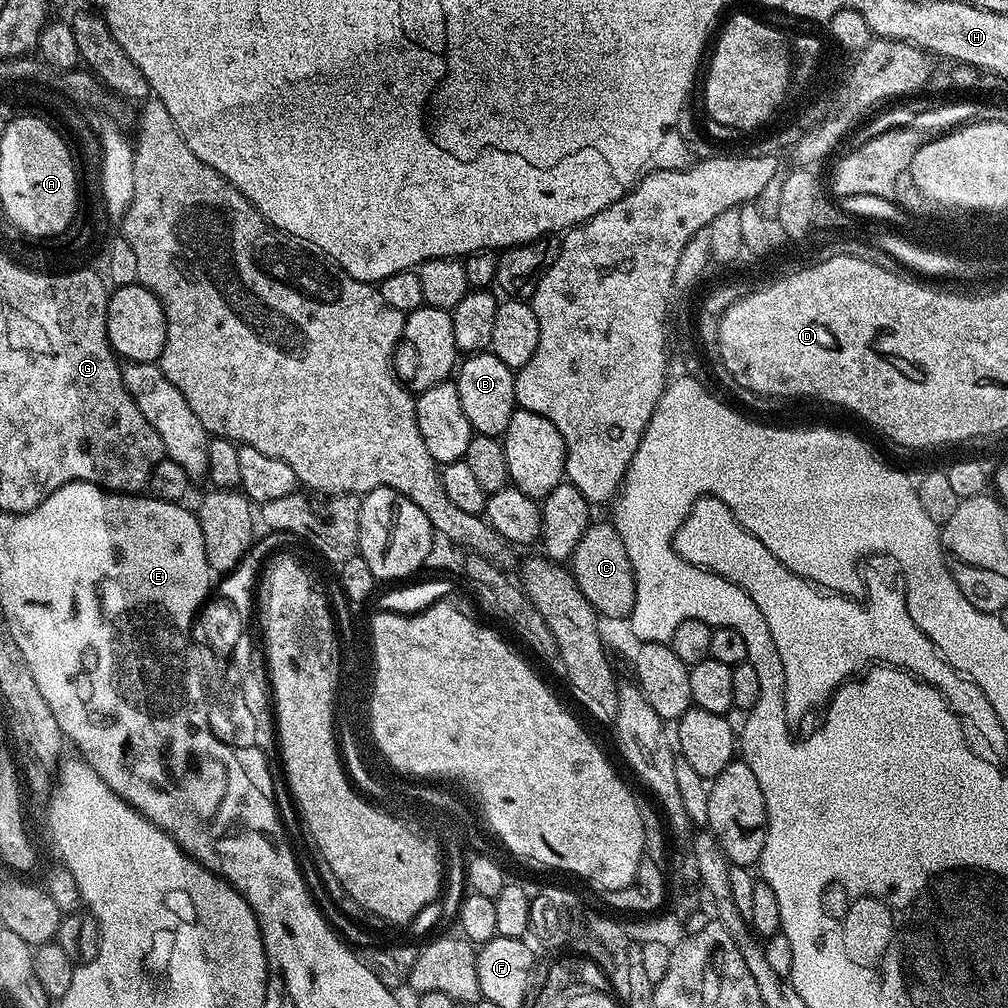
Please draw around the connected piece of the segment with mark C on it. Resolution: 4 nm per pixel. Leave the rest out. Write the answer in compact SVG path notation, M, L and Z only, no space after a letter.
M593 522L582 534L578 546L570 557L570 571L578 582L578 588L594 606L601 617L609 616L612 620L631 617L636 597L636 579L630 562L630 554L626 554L626 546L622 546L622 538L618 534L615 523L599 524Z

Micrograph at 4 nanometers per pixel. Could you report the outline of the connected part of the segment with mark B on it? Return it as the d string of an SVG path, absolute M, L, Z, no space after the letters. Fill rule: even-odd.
M491 350L473 352L459 361L458 371L454 376L458 398L462 398L462 410L470 418L473 433L482 436L503 437L506 426L510 426L512 413L516 411L516 377L513 369L502 362Z

